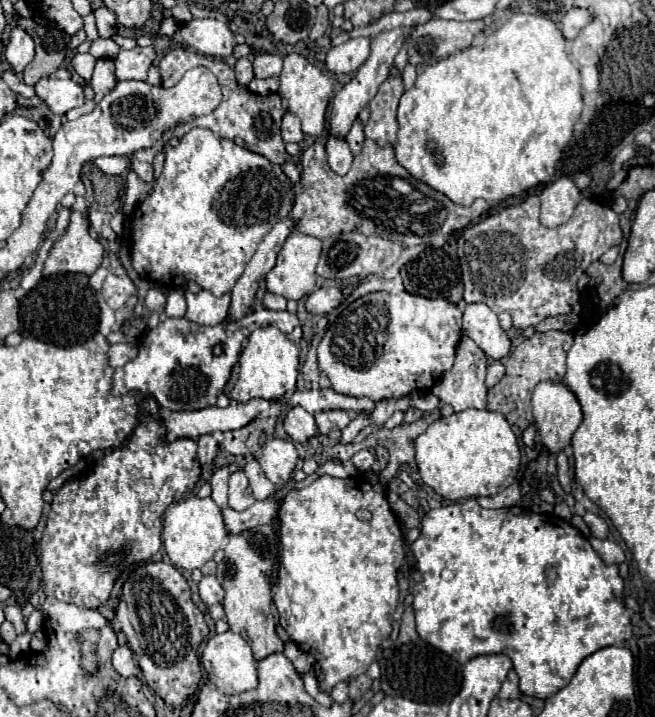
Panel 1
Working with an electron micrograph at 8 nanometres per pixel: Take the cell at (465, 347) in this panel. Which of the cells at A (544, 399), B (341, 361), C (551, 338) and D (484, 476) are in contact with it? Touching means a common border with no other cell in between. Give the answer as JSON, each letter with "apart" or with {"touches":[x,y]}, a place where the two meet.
{"A":"apart","B":{"touches":[452,365]},"C":{"touches":[486,398]},"D":{"touches":[470,407]}}

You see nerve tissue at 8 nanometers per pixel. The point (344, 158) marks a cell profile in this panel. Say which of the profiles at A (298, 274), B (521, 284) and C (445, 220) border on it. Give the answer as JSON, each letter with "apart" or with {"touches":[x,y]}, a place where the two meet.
{"A":"apart","B":"apart","C":{"touches":[330,167]}}

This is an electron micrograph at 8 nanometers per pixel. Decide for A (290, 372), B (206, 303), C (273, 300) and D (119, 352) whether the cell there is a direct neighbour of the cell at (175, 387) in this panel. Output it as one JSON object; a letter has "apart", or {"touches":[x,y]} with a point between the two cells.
{"A":{"touches":[256,329]},"B":{"touches":[203,324]},"C":{"touches":[272,309]},"D":{"touches":[130,359]}}

